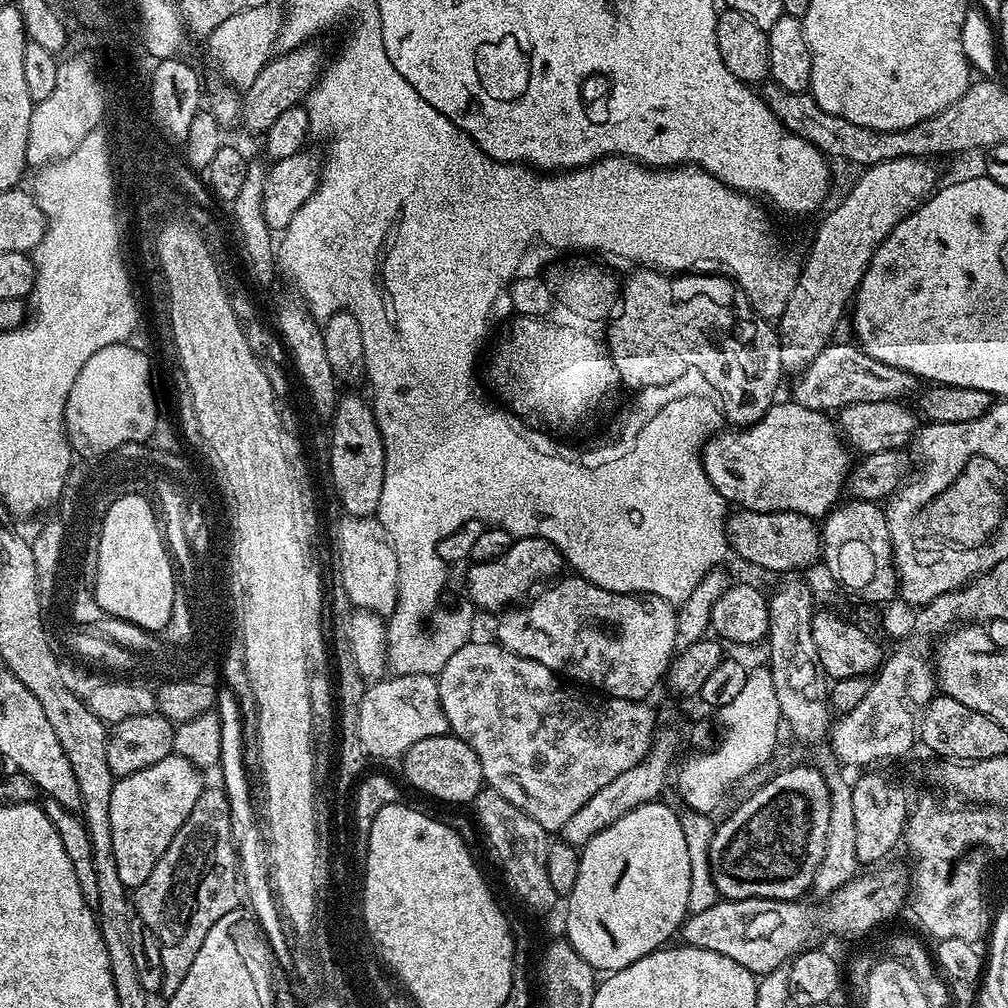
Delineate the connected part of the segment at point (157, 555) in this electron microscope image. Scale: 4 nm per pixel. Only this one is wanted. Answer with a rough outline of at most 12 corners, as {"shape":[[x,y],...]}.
{"shape":[[110,506],[94,591],[109,617],[157,633],[178,576],[157,509]]}

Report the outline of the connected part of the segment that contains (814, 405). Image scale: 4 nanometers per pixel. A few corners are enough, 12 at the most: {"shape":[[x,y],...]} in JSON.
{"shape":[[833,342],[795,377],[791,399],[835,413],[911,397],[917,377]]}

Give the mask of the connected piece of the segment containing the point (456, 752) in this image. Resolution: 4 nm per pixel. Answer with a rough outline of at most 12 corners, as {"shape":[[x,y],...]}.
{"shape":[[448,732],[414,743],[400,763],[416,789],[471,803],[481,760]]}

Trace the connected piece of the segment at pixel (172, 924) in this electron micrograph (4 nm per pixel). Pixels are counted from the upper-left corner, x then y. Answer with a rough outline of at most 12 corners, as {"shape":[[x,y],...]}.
{"shape":[[205,787],[134,889],[160,992],[242,904],[231,806]]}

